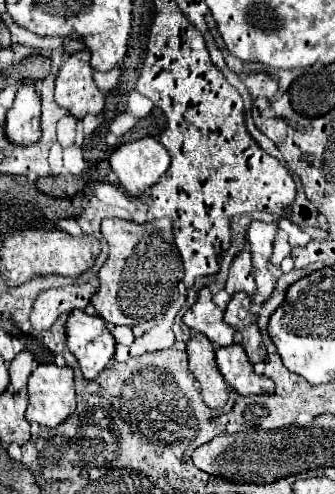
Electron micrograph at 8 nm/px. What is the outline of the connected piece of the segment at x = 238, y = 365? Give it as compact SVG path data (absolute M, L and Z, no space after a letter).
M234 343L230 347L218 347L216 363L218 363L220 373L228 381L228 385L232 385L240 395L272 393L276 389L276 385L270 377L254 373L244 347L238 343Z

